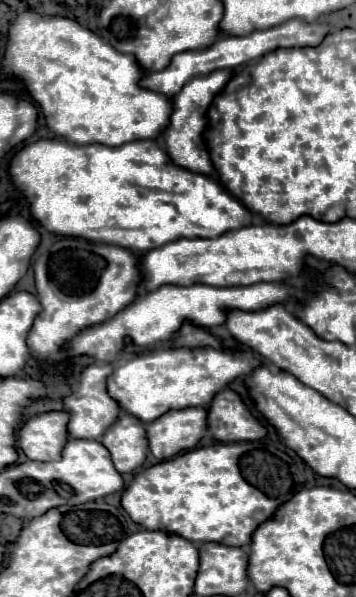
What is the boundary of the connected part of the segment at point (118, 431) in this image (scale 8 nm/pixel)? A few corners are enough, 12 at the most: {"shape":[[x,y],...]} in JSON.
{"shape":[[120,412],[100,440],[124,474],[148,452],[144,422]]}

